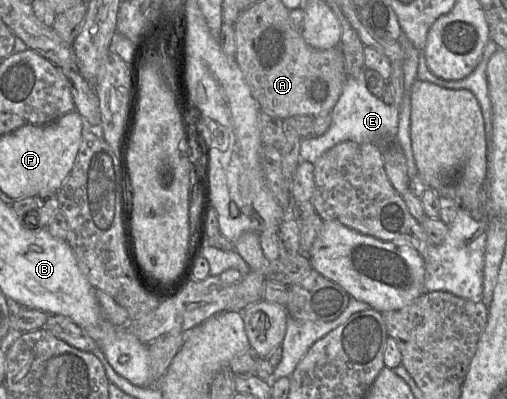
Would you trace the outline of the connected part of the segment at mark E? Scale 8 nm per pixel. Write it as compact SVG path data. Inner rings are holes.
M364 73L347 77L341 95L330 114L331 123L324 134L317 137L308 136L301 140L301 160L314 164L330 148L348 140L375 143L381 149L396 141L399 108L393 104L387 105L381 98L374 96L367 88Z

